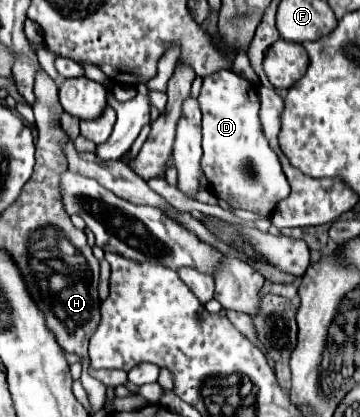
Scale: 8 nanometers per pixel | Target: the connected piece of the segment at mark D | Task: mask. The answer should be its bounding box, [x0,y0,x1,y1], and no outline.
[199,71,291,217]

